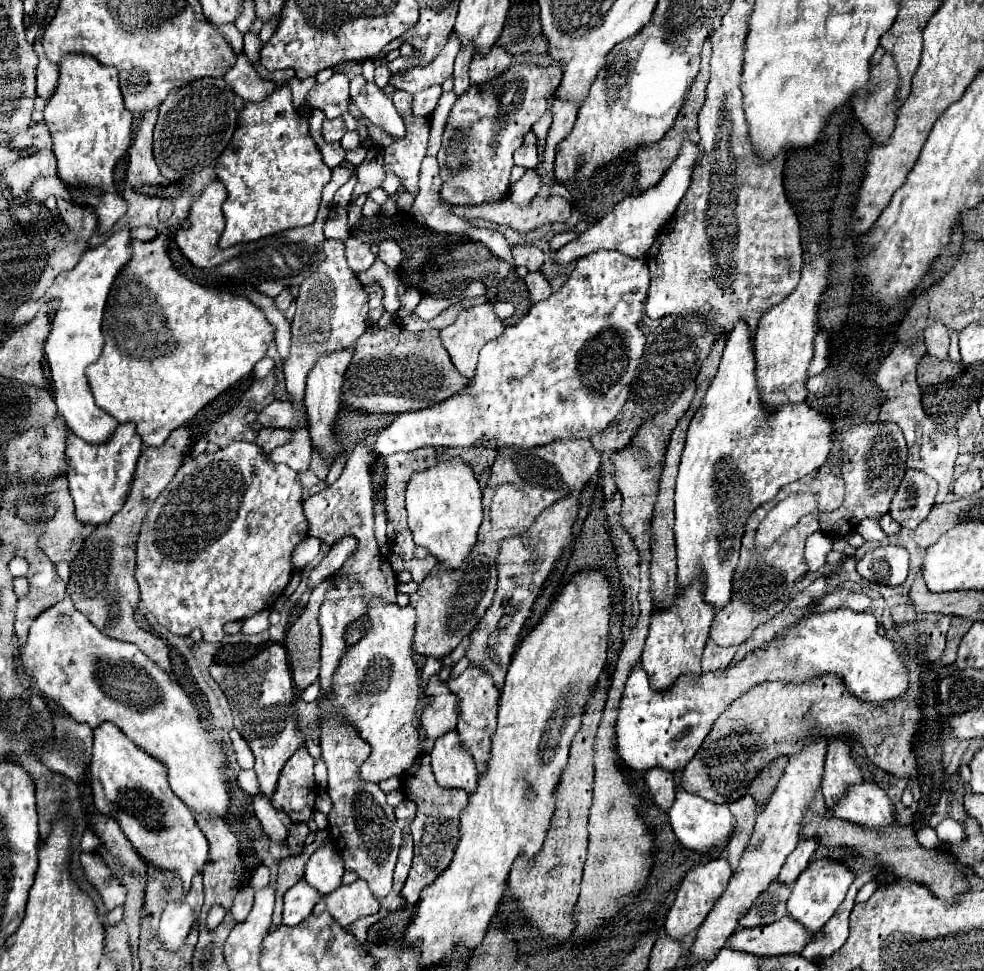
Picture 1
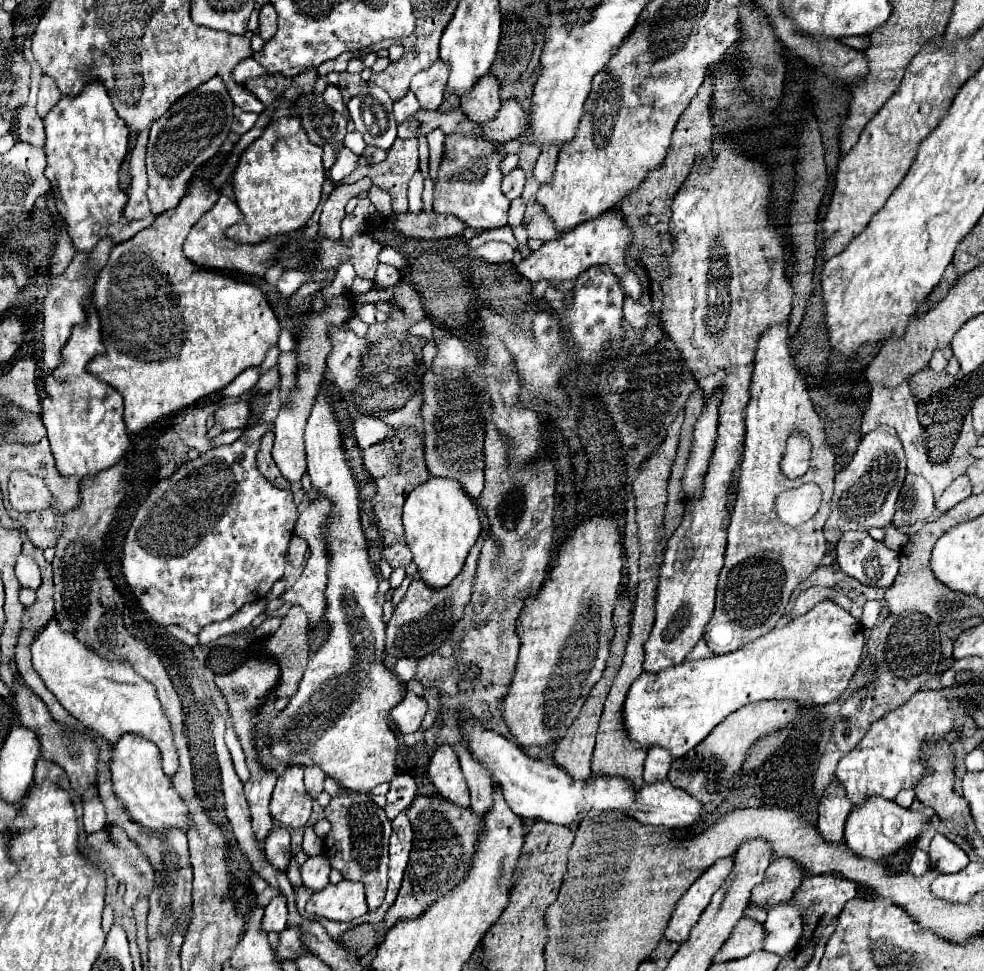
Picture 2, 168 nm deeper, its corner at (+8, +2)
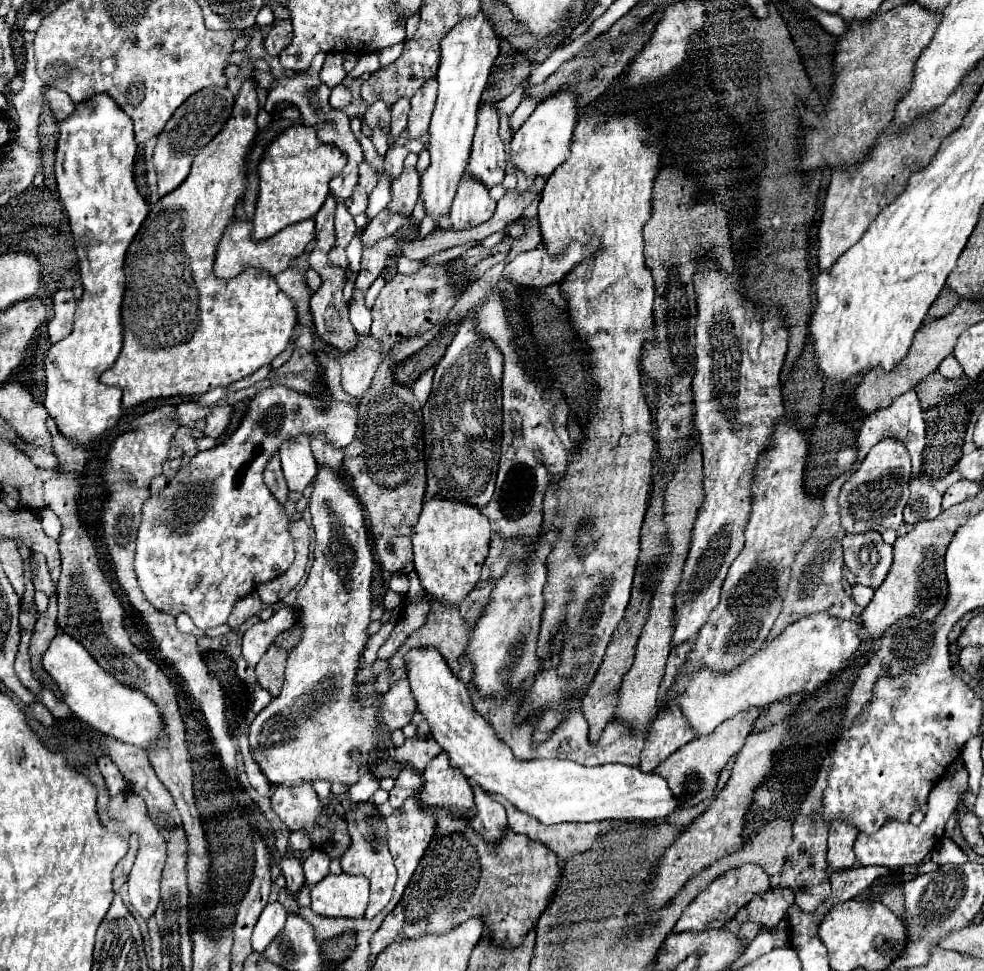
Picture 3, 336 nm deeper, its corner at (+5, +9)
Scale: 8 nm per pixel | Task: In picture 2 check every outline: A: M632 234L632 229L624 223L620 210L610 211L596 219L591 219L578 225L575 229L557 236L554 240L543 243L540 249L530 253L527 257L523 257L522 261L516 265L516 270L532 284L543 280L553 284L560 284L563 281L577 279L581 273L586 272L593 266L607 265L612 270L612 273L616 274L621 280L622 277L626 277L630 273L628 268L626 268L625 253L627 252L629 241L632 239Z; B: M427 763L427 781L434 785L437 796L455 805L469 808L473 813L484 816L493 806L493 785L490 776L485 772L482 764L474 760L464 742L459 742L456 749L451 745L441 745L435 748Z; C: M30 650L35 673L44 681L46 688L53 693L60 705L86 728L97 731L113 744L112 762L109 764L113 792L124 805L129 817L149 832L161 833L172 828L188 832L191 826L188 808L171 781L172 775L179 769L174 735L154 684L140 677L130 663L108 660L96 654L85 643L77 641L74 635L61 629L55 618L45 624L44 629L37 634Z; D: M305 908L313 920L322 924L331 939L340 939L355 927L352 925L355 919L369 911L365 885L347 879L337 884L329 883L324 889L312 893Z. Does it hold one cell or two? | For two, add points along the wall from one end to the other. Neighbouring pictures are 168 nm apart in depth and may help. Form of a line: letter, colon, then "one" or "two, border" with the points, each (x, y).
A: one
B: two, border (456, 749), (460, 770), (469, 794), (469, 807)
C: two, border (113, 744), (125, 732), (146, 738), (157, 748), (161, 768), (170, 778)
D: two, border (312, 917), (318, 915), (334, 921), (351, 922)

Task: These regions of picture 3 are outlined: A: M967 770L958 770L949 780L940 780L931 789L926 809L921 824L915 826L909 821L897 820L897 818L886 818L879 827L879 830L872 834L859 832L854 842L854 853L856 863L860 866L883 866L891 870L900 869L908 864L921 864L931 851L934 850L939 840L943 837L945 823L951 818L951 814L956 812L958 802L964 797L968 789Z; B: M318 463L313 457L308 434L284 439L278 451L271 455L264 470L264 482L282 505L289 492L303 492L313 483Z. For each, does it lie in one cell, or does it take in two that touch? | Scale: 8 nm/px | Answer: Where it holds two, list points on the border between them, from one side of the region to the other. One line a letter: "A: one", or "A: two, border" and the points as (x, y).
A: one
B: two, border (278, 451), (282, 474), (290, 491)

